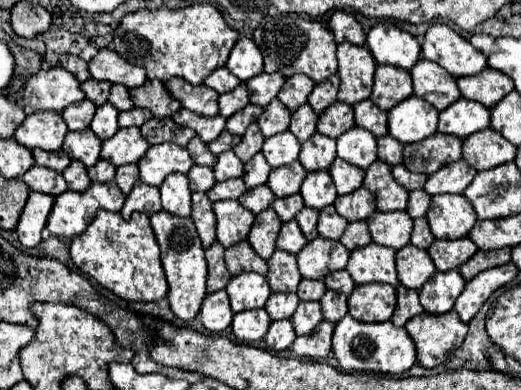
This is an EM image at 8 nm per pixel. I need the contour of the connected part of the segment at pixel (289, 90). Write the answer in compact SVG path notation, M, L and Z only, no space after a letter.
M297 74L297 76L291 76L285 80L283 88L279 90L279 100L293 112L297 110L301 104L307 102L307 96L311 94L315 82L311 82L311 78L303 76L303 74Z

